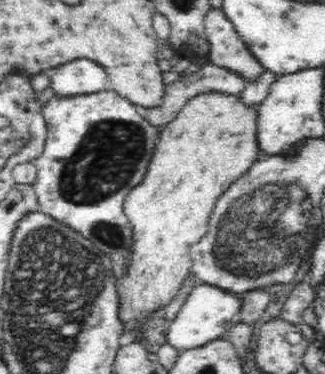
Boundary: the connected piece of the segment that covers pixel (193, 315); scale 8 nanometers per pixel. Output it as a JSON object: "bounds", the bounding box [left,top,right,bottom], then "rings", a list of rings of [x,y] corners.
{"bounds":[165,283,242,353],"rings":[[[205,283],[196,286],[186,296],[186,300],[174,320],[168,322],[165,332],[167,343],[181,353],[220,339],[238,319],[240,308],[242,308],[241,295],[232,294],[218,286],[210,286]]]}

